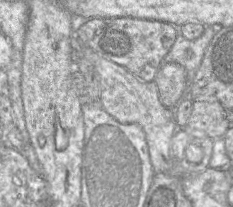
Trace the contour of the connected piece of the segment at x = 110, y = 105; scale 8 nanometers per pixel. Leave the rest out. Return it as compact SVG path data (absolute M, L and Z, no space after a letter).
M90 48L79 51L78 55L86 58L96 71L100 87L99 103L102 108L119 123L135 123L142 127L155 173L171 170L174 163L171 155L171 139L178 127L172 109L161 103L155 82L138 79L126 68L105 59Z

